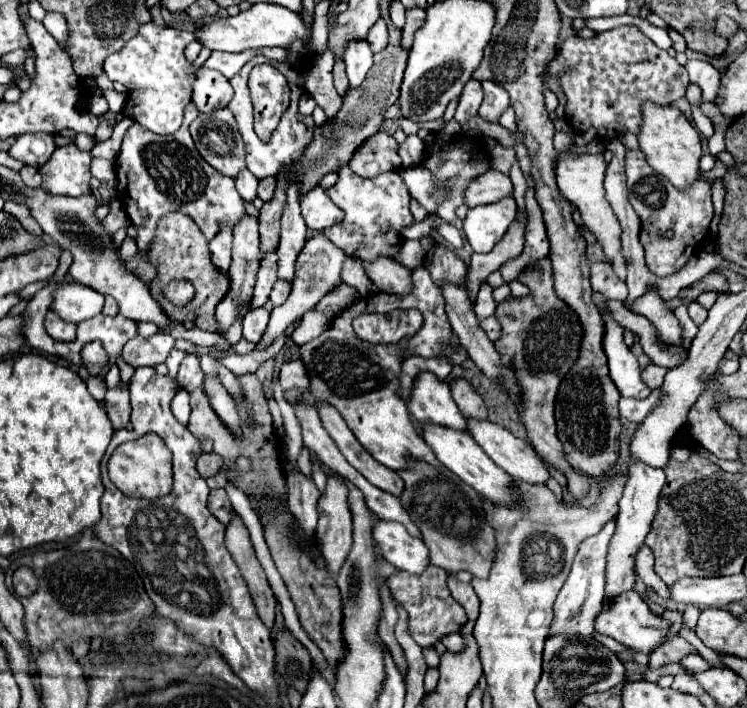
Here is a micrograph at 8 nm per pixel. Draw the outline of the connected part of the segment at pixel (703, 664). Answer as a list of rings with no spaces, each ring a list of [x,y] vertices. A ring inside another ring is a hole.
[[[696,652],[684,656],[682,664],[684,664],[688,670],[692,670],[692,672],[698,672],[698,670],[706,670],[706,668],[710,668],[710,664],[708,664],[706,660],[702,660],[700,654],[696,654]]]

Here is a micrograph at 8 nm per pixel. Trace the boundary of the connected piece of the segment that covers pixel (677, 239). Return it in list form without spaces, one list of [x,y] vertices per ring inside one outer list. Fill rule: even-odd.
[[[642,150],[626,152],[626,176],[630,204],[638,212],[642,224],[648,224],[648,232],[640,232],[640,244],[646,252],[646,264],[656,276],[670,276],[678,268],[682,268],[696,250],[700,250],[702,242],[708,240],[710,222],[714,216],[710,182],[700,178],[686,192],[676,190],[664,176],[648,166]],[[666,232],[672,232],[672,236],[666,238]]]

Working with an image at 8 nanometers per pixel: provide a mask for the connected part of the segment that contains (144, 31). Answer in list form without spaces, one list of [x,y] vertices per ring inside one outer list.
[[[144,24],[120,52],[108,56],[104,62],[104,72],[128,88],[128,100],[122,112],[156,134],[176,132],[182,124],[184,108],[192,102],[192,84],[200,68],[184,56],[184,48],[190,42],[192,32]]]

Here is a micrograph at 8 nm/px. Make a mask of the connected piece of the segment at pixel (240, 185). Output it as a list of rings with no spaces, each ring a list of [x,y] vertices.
[[[242,170],[242,172],[236,176],[236,190],[240,192],[240,196],[242,196],[246,202],[254,202],[258,182],[260,182],[260,180],[258,180],[256,176],[252,176],[252,172]]]

